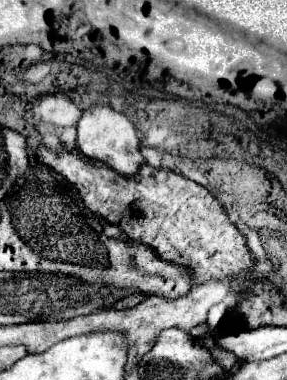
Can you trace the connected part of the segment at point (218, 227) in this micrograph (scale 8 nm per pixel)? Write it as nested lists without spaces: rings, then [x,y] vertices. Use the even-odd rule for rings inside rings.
[[[42,145],[36,149],[36,157],[76,187],[80,199],[92,213],[104,217],[110,225],[118,225],[132,241],[152,247],[162,259],[190,267],[198,283],[240,275],[252,265],[244,237],[228,221],[222,205],[202,185],[184,175],[170,169],[156,169],[148,163],[136,175],[120,175],[106,163],[90,159],[76,147],[68,149],[66,145],[56,149]]]

